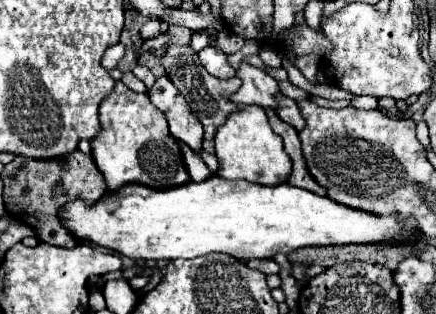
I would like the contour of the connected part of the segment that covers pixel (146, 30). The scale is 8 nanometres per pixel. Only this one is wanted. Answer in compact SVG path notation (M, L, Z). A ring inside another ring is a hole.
M148 19L148 21L142 25L140 35L142 35L144 39L150 39L150 37L160 35L160 21L156 21L156 19Z

